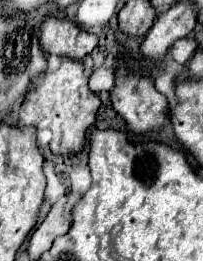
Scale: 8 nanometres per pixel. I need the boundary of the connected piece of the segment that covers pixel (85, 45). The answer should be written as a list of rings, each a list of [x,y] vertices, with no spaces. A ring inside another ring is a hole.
[[[47,16],[41,26],[41,48],[47,54],[65,54],[75,60],[87,60],[97,46],[97,36],[81,30],[69,20]]]

